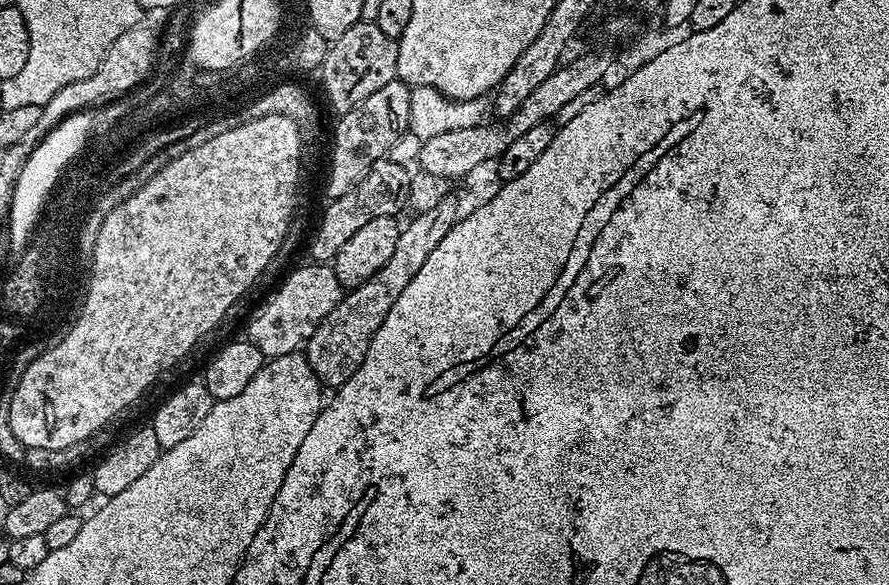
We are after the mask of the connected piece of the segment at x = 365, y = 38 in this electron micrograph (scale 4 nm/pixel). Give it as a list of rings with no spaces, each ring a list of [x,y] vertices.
[[[361,22],[350,26],[346,34],[329,43],[328,53],[318,69],[318,77],[329,106],[336,114],[343,114],[358,106],[358,102],[370,98],[370,94],[386,86],[386,82],[397,79],[397,64],[397,41],[386,38],[375,23]]]

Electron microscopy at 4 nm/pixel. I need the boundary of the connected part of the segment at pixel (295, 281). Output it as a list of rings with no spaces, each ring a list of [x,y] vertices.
[[[328,262],[307,263],[308,264],[302,265],[301,268],[294,269],[272,293],[253,310],[252,317],[248,320],[246,339],[254,346],[258,346],[258,350],[265,358],[285,356],[291,352],[303,349],[318,326],[318,322],[322,322],[322,318],[326,318],[326,314],[330,314],[330,310],[334,310],[334,306],[338,306],[342,289],[336,277],[335,267]]]

